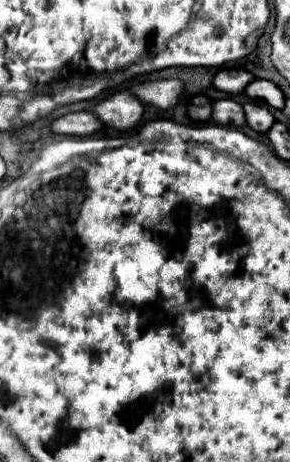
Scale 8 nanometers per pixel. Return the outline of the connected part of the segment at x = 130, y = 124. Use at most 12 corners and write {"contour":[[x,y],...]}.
{"contour":[[127,90],[91,108],[117,130],[135,128],[143,104]]}

